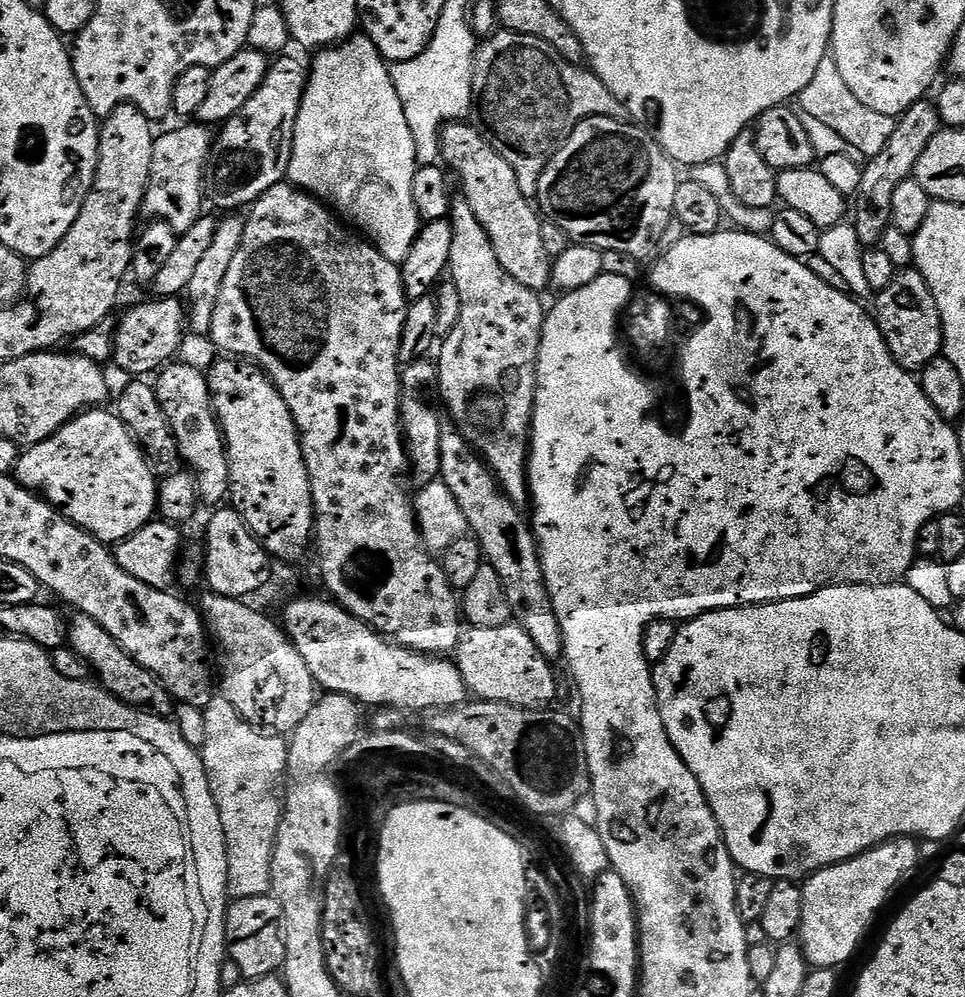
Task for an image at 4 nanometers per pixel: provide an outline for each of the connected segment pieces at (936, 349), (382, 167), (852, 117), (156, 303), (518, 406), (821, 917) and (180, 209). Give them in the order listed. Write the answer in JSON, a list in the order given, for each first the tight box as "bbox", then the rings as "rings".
[{"bbox":[874,270,944,374],"rings":[[[915,270],[897,271],[895,278],[875,297],[874,319],[882,338],[898,366],[920,374],[944,350],[944,331],[934,294],[922,273]]]},{"bbox":[287,34,422,266],"rings":[[[363,34],[353,35],[341,44],[321,48],[313,56],[316,57],[312,64],[310,60],[308,85],[302,94],[302,106],[294,126],[287,179],[308,195],[335,209],[353,229],[363,233],[383,256],[390,258],[390,262],[402,266],[418,238],[422,221],[414,206],[412,189],[418,167],[414,134],[410,134],[410,126],[406,126],[402,98],[398,98],[398,90],[394,90],[389,65],[379,56],[378,46],[374,46],[374,42]]]},{"bbox":[798,54,897,158],"rings":[[[831,54],[818,62],[818,70],[814,70],[814,78],[810,78],[808,85],[800,91],[798,103],[800,112],[811,114],[824,125],[830,126],[830,130],[836,131],[853,153],[861,157],[864,155],[864,158],[878,155],[886,147],[886,142],[890,142],[890,134],[894,134],[896,129],[897,117],[878,114],[878,110],[870,110],[870,106],[862,106],[862,102],[854,98],[842,74],[838,74],[836,59]]]},{"bbox":[111,298,186,377],"rings":[[[152,298],[149,304],[136,304],[121,318],[120,325],[115,325],[111,363],[117,364],[125,372],[125,377],[151,377],[175,357],[172,355],[179,350],[184,332],[186,336],[186,324],[182,319],[182,304],[179,299]]]},{"bbox":[438,198,546,506],"rings":[[[456,198],[452,201],[452,211],[450,213],[452,229],[454,230],[454,242],[450,244],[450,262],[448,263],[448,272],[450,273],[450,282],[458,290],[458,322],[454,322],[454,330],[443,337],[440,348],[440,360],[438,359],[438,385],[440,384],[440,396],[444,399],[444,404],[448,407],[448,412],[453,416],[455,427],[468,439],[468,443],[484,457],[484,463],[496,478],[496,483],[505,496],[509,496],[512,503],[517,506],[524,506],[529,503],[530,493],[528,490],[528,453],[530,451],[530,441],[532,439],[532,411],[536,401],[536,363],[538,363],[538,350],[540,349],[540,339],[544,329],[544,317],[546,315],[546,304],[540,301],[541,297],[532,292],[526,286],[522,286],[506,270],[502,270],[502,262],[494,254],[494,246],[490,246],[490,238],[486,230],[482,230],[482,222],[474,218],[474,210],[470,208],[467,201],[463,198]]]},{"bbox":[798,844,914,969],"rings":[[[892,844],[860,860],[829,864],[803,881],[798,943],[812,968],[839,969],[839,964],[846,963],[859,950],[872,919],[879,914],[888,895],[897,891],[897,877],[912,867],[914,859],[910,844]]]},{"bbox":[143,122,214,234],"rings":[[[188,122],[185,128],[159,133],[154,142],[154,159],[150,182],[144,195],[143,215],[149,221],[164,220],[178,234],[190,230],[206,212],[206,173],[214,152],[214,132],[199,122]]]}]

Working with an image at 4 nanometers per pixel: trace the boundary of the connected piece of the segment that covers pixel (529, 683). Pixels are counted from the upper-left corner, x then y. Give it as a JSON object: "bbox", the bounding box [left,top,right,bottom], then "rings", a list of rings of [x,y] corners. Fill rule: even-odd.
{"bbox":[454,622,558,710],"rings":[[[515,622],[485,628],[465,627],[456,644],[454,663],[462,674],[465,689],[477,700],[544,710],[551,700],[557,699],[558,680],[552,673],[553,665],[530,642],[530,634]]]}

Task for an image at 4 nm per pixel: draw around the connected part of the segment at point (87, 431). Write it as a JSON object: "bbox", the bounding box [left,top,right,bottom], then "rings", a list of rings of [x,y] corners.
{"bbox":[14,410,158,546],"rings":[[[112,410],[82,412],[50,438],[21,451],[14,479],[24,488],[43,496],[70,522],[85,528],[91,536],[97,536],[109,546],[115,546],[142,530],[142,526],[152,523],[158,512],[158,477],[148,464],[144,451],[129,434],[127,426]]]}

